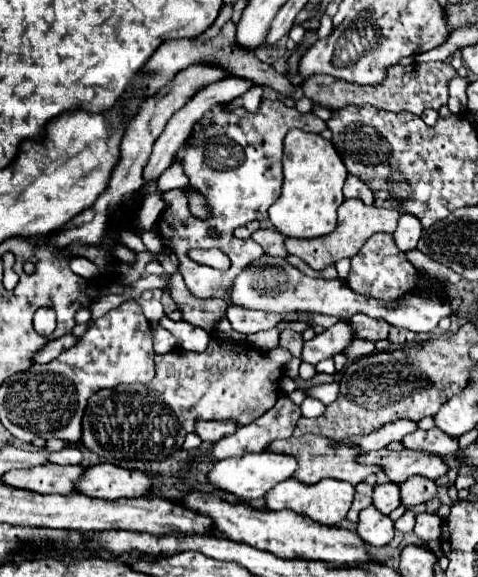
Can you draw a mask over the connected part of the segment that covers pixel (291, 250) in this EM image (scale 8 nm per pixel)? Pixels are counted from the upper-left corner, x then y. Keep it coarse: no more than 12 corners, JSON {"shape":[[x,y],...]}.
{"shape":[[344,200],[328,236],[286,238],[288,254],[314,270],[352,258],[378,232],[392,234],[398,210]]}

